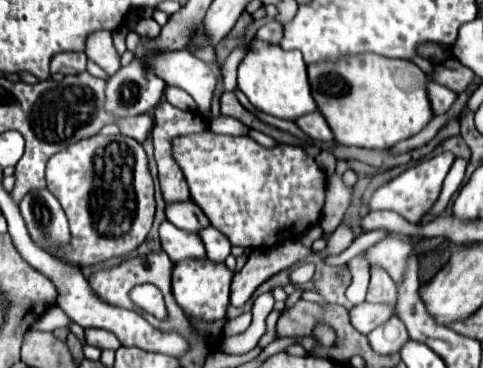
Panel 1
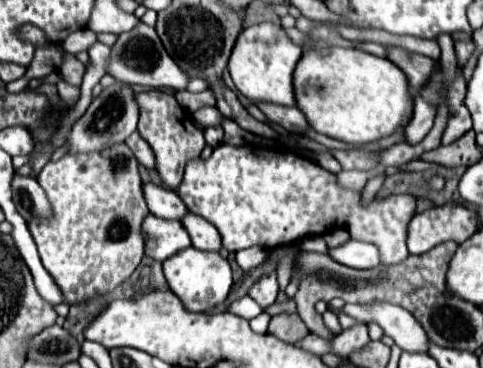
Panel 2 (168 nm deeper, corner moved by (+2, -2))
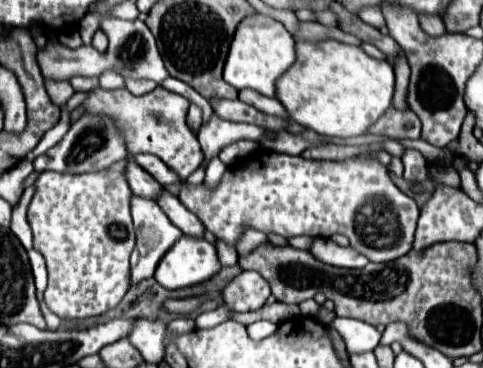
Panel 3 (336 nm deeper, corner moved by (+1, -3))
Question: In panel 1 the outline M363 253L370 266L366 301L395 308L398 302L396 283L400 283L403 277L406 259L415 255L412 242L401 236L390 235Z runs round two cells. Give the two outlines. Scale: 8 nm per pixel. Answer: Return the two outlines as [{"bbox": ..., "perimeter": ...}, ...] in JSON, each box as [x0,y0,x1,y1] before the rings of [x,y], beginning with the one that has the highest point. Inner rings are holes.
[{"bbox":[363,235,415,283],"perimeter":[[[391,235],[373,244],[363,253],[370,267],[376,266],[385,270],[396,283],[400,283],[403,277],[406,259],[415,255],[412,242],[407,238]]]},{"bbox":[366,266,398,308],"perimeter":[[[376,266],[370,267],[366,301],[370,304],[385,304],[394,308],[398,302],[396,282],[385,273],[385,270]]]}]

